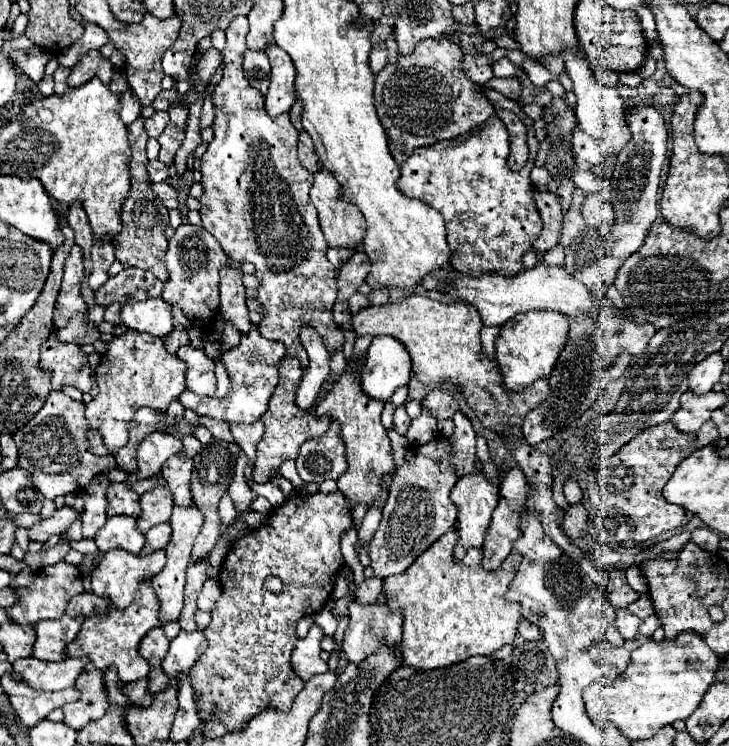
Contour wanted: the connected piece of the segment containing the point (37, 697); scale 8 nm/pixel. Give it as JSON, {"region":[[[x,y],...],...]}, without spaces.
{"region":[[[12,674],[2,676],[2,688],[10,696],[16,716],[26,726],[38,724],[48,716],[50,710],[62,708],[64,704],[76,702],[80,698],[80,690],[76,686],[60,692],[44,692],[32,688],[30,684],[24,684],[24,680],[14,680]]]}

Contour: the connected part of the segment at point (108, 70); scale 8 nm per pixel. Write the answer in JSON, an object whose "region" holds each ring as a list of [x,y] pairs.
{"region":[[[92,50],[92,52],[84,54],[78,60],[78,64],[72,68],[68,84],[74,88],[74,86],[80,86],[80,84],[88,82],[92,76],[98,76],[104,84],[108,84],[110,78],[112,78],[112,72],[114,72],[112,62],[108,58],[104,58],[100,54],[100,50]]]}

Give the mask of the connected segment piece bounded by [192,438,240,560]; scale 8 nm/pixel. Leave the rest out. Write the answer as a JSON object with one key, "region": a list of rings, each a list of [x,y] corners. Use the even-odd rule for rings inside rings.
{"region":[[[214,438],[212,442],[204,444],[202,452],[198,452],[194,456],[196,468],[192,472],[192,500],[204,512],[204,526],[202,526],[200,534],[194,540],[192,560],[206,558],[210,554],[210,550],[216,546],[216,542],[218,542],[218,538],[222,534],[222,522],[220,522],[220,516],[218,516],[218,504],[220,504],[220,498],[228,492],[228,486],[230,486],[230,482],[234,478],[234,466],[236,466],[236,460],[238,460],[238,452],[240,452],[240,448],[234,442],[226,442],[226,440]]]}

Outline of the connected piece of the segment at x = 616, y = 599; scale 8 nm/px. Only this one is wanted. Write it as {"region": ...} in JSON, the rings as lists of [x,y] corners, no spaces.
{"region":[[[622,568],[610,570],[610,582],[608,582],[606,594],[614,608],[628,608],[632,602],[636,602],[640,598],[626,582],[626,572]]]}

